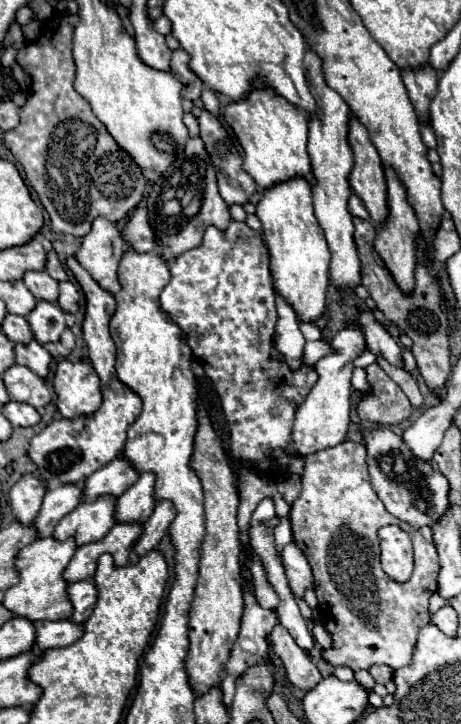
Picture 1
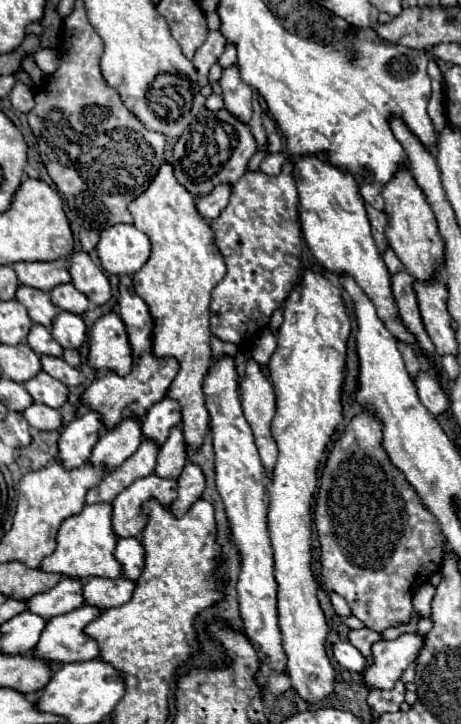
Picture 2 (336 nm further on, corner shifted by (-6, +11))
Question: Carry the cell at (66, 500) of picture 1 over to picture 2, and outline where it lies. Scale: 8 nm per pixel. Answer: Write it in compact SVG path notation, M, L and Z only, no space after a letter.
M125 419L113 431L107 431L99 437L97 445L91 451L89 463L103 467L105 471L113 471L137 451L141 441L141 421Z

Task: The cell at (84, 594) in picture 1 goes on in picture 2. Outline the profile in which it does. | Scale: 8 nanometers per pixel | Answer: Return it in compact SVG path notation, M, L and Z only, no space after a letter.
M135 537L119 539L113 557L115 557L115 561L119 561L125 579L135 581L141 575L141 569L145 565L145 551L143 551L139 539L135 539Z

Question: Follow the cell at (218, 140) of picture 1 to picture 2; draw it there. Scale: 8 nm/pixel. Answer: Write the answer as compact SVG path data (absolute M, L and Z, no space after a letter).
M229 67L223 71L223 77L219 79L221 85L221 95L223 95L223 103L225 103L225 111L229 111L235 119L239 119L241 123L249 123L251 115L253 115L253 91L249 85L245 85L239 79L237 67Z

